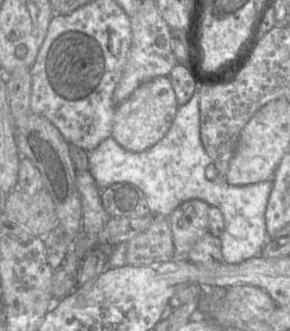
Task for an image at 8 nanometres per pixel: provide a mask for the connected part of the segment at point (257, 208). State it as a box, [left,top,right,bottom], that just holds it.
[87,88,272,264]

